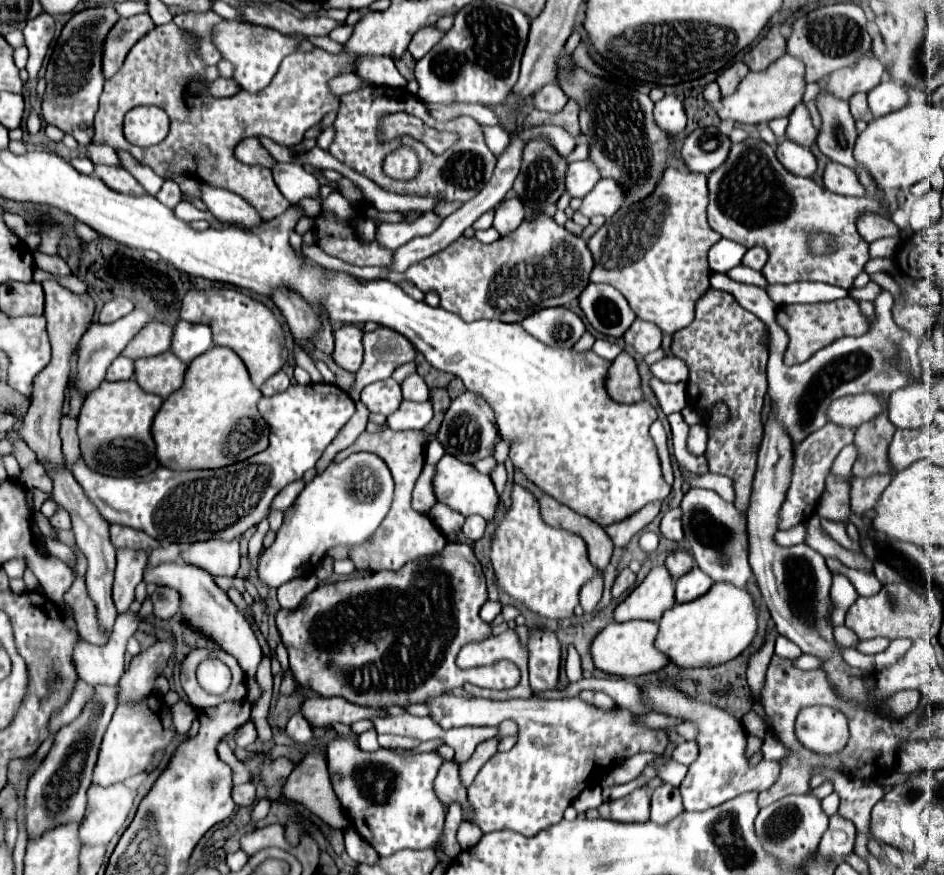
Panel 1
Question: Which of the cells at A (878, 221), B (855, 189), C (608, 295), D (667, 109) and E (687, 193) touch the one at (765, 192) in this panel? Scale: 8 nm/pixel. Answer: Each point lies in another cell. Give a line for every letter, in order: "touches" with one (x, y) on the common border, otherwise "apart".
A: touches (856, 226)
B: touches (842, 194)
C: apart
D: apart
E: touches (706, 211)

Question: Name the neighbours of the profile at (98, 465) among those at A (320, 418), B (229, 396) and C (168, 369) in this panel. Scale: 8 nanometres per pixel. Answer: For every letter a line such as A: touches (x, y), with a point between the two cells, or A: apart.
A: touches (113, 475)
B: touches (152, 434)
C: touches (146, 390)

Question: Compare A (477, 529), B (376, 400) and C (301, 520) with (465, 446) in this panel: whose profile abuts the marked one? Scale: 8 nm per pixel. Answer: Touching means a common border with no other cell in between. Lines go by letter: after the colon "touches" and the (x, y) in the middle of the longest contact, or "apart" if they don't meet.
A: apart
B: apart
C: apart

